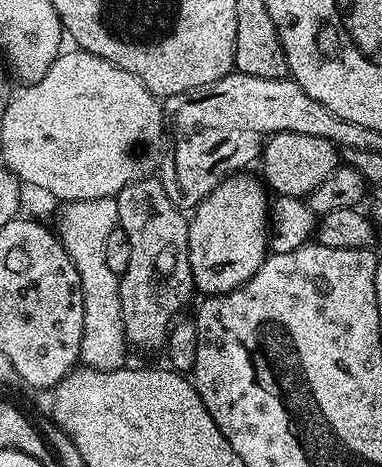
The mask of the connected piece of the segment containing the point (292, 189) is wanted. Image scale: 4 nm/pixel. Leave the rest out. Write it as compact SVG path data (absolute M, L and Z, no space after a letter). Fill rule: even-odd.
M277 131L262 146L260 156L261 178L275 196L287 195L301 199L312 193L332 169L340 166L340 151L334 144L324 141L324 137L312 137L308 133Z

